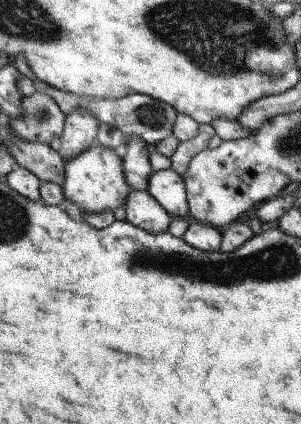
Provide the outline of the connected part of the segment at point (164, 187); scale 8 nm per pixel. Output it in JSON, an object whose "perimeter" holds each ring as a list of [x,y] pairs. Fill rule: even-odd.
{"perimeter":[[[172,168],[155,171],[149,179],[148,191],[171,216],[184,217],[189,212],[184,177]]]}

